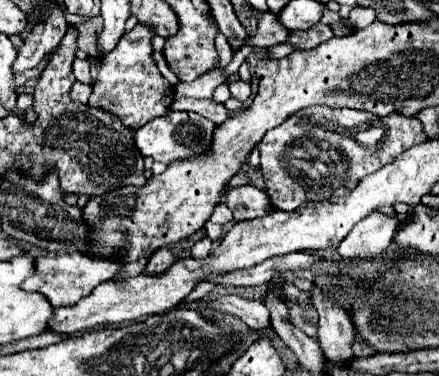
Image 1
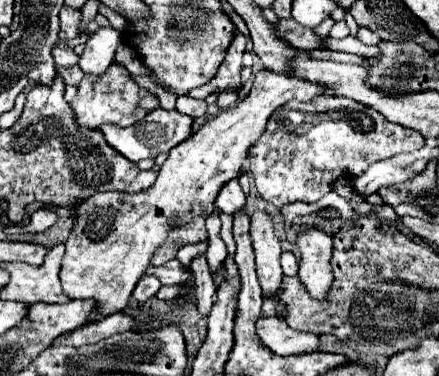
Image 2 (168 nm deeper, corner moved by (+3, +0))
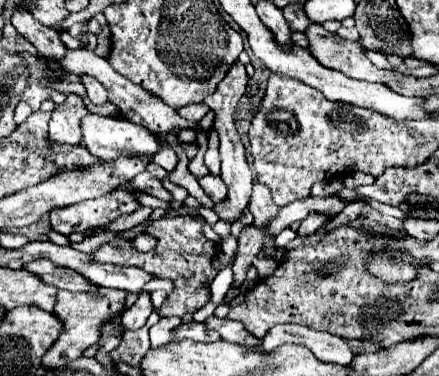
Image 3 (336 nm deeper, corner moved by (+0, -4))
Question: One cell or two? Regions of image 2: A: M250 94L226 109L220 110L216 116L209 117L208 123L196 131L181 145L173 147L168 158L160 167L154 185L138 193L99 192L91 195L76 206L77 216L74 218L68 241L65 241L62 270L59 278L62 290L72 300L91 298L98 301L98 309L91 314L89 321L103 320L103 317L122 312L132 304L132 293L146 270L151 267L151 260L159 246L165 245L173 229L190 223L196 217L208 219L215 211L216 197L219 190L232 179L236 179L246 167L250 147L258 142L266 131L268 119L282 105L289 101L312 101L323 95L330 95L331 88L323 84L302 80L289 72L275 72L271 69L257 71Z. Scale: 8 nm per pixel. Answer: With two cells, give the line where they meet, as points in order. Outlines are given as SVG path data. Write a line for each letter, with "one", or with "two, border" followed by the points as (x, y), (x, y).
A: one

